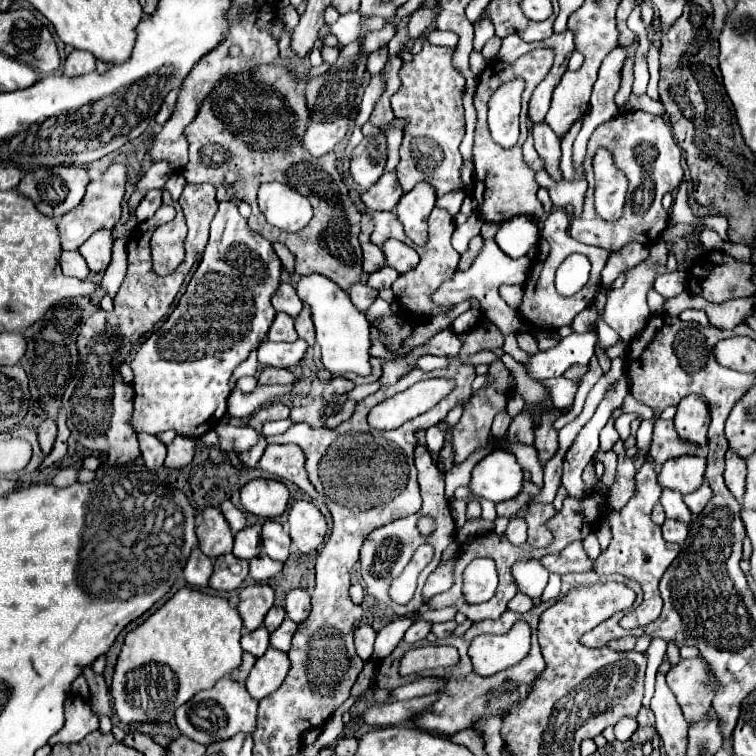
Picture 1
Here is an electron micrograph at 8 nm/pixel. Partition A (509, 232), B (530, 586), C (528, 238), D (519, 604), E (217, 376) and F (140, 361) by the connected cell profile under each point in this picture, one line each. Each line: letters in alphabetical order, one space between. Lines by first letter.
A C
B
D
E F

